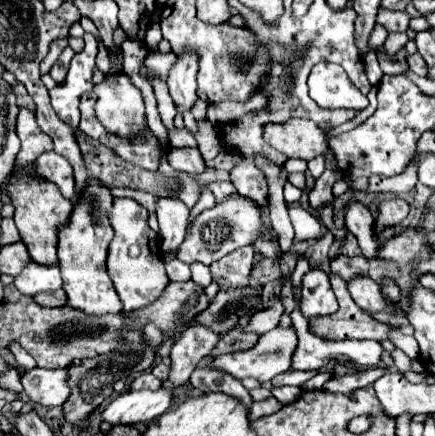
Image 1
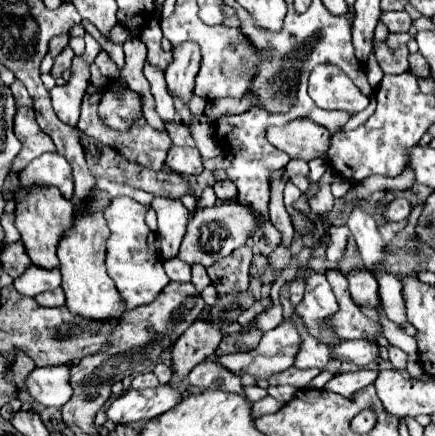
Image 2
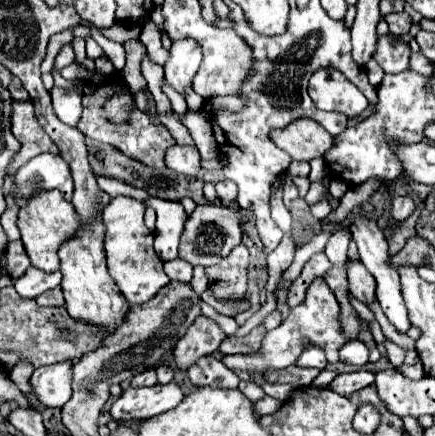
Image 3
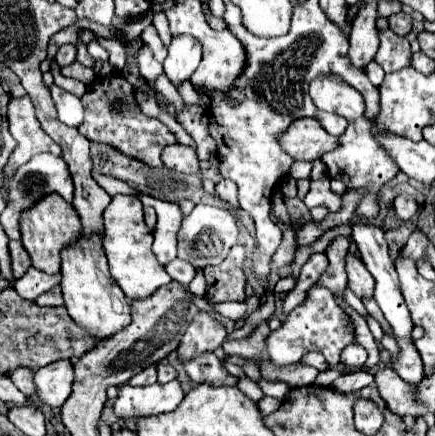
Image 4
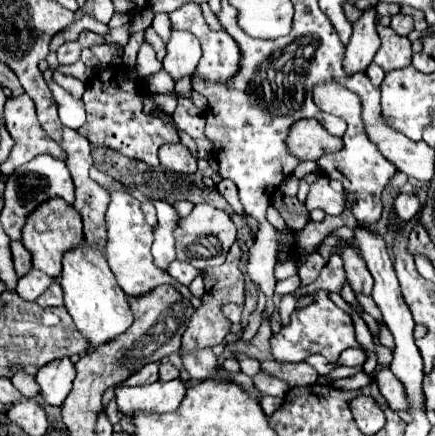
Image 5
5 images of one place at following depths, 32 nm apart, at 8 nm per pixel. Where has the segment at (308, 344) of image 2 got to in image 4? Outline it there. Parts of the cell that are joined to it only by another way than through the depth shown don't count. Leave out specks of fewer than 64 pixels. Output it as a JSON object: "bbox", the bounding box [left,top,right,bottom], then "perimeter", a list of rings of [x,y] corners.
{"bbox":[302,352,330,372],"perimeter":[[[310,352],[310,354],[306,354],[306,356],[302,358],[302,364],[314,366],[318,372],[326,372],[326,370],[330,370],[328,362],[324,360],[324,356],[322,356],[320,352]]]}

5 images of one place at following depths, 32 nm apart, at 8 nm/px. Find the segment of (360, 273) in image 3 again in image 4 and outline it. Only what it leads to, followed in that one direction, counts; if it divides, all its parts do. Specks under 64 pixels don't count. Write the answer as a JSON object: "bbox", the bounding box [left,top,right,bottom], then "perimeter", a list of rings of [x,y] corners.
{"bbox":[346,252,374,298],"perimeter":[[[348,252],[346,256],[346,272],[348,272],[348,286],[352,288],[352,292],[358,298],[372,298],[374,292],[372,274],[364,268],[364,262],[352,252]]]}

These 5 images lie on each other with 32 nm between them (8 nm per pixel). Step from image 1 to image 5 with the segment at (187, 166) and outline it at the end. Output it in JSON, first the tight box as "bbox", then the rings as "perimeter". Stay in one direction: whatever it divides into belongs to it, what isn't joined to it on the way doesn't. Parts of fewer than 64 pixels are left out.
{"bbox":[158,144,196,174],"perimeter":[[[164,144],[160,146],[158,152],[160,164],[172,172],[180,172],[180,174],[194,174],[196,168],[196,158],[188,152],[186,146],[178,144]]]}

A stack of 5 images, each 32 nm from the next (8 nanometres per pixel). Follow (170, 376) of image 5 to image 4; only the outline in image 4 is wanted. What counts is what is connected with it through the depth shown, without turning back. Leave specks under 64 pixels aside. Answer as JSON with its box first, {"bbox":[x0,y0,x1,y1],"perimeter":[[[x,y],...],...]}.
{"bbox":[158,362,178,384],"perimeter":[[[160,362],[158,364],[158,382],[160,384],[166,384],[170,380],[174,380],[178,376],[178,372],[168,364],[168,362]]]}

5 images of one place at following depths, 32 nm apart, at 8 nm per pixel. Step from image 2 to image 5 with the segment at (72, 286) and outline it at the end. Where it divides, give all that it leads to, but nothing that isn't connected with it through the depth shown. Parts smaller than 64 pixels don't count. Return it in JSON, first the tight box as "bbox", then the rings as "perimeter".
{"bbox":[60,246,134,352],"perimeter":[[[82,246],[74,252],[68,252],[62,264],[64,270],[60,276],[60,284],[64,288],[64,306],[68,308],[80,334],[88,340],[88,352],[112,342],[118,334],[126,332],[126,328],[134,320],[132,310],[128,304],[128,296],[124,296],[122,288],[116,284],[116,278],[112,276],[106,258],[100,256],[96,248]]]}

